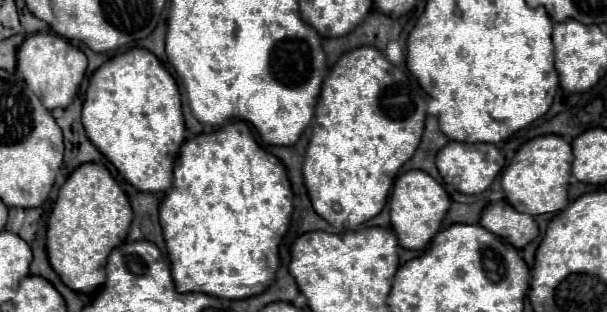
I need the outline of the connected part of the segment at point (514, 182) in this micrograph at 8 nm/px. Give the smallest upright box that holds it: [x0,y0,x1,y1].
[501,135,571,215]

